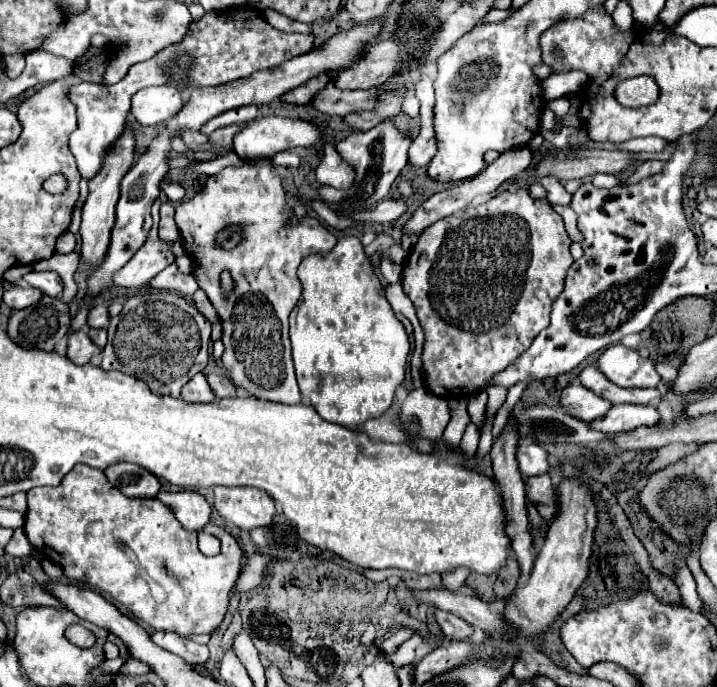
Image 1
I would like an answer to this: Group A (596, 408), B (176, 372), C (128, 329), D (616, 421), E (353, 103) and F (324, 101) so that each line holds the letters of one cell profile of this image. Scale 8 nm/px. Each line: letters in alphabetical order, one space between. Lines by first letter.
A
B C
D
E F

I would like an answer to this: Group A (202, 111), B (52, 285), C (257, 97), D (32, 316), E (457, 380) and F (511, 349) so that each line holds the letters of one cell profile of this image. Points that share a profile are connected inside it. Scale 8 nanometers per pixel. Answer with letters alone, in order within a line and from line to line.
A C
B
D
E F

